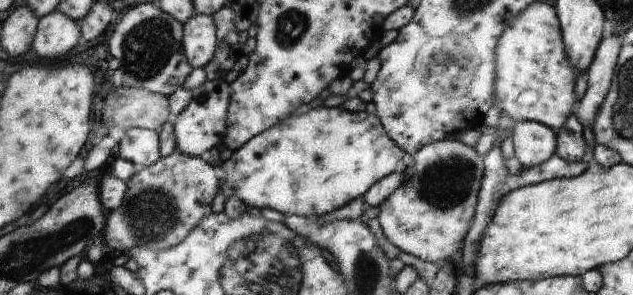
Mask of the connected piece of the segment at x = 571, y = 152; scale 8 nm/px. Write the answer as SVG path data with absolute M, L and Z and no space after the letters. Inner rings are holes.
M570 114L556 134L556 156L568 160L568 162L580 162L586 142L582 138L582 122L576 114Z

